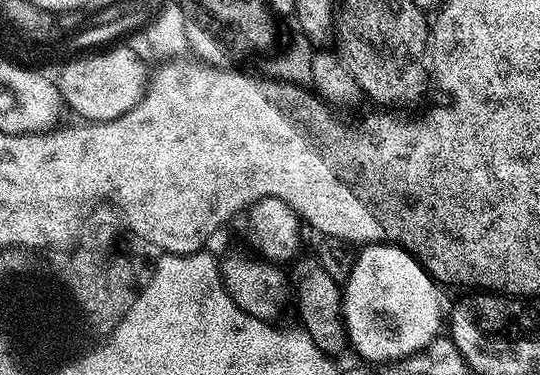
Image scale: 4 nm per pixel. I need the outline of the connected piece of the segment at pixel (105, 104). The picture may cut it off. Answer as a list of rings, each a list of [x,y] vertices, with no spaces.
[[[122,44],[89,52],[89,57],[76,57],[61,71],[58,76],[61,98],[69,110],[73,109],[80,116],[77,118],[88,123],[113,121],[126,115],[126,111],[133,109],[144,98],[150,69],[144,66],[143,59],[134,50]]]

